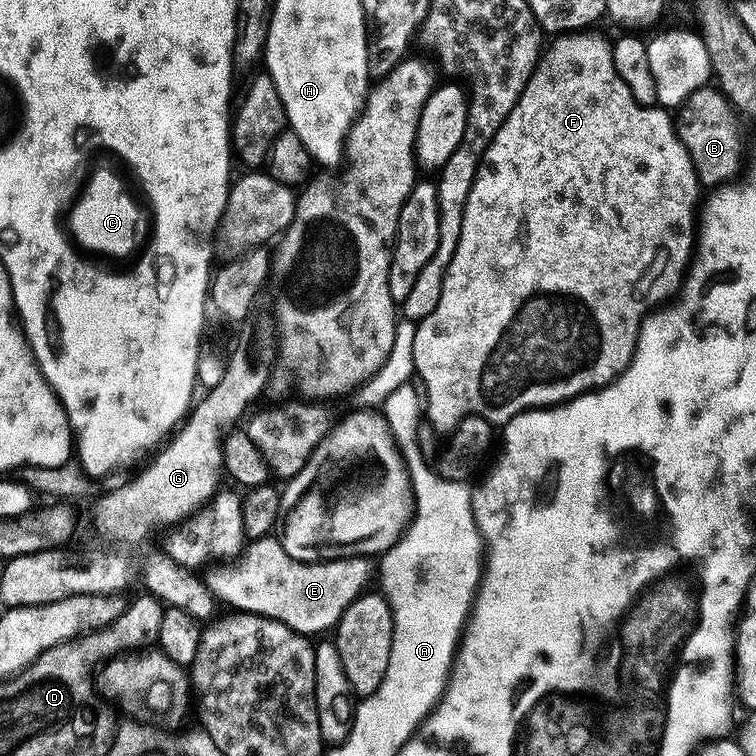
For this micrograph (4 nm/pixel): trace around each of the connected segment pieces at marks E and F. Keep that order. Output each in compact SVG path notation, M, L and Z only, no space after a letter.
M261 538L253 540L235 557L234 562L217 563L216 569L206 576L206 583L212 595L221 605L241 612L253 612L259 616L269 616L296 632L313 634L335 629L342 614L365 591L364 583L368 580L368 564L360 556L349 554L334 560L313 560L305 562L290 558L279 539Z
M581 30L560 34L553 40L556 41L549 48L547 45L546 51L540 57L540 63L536 65L532 77L526 82L514 110L510 110L506 122L502 122L498 134L494 134L482 162L478 166L478 174L474 178L474 186L470 186L470 198L466 198L466 210L462 214L462 234L458 238L458 250L454 250L454 258L450 262L442 282L442 298L438 298L438 306L434 306L434 311L426 314L426 318L416 325L416 333L414 334L415 375L418 380L419 378L421 380L419 380L419 383L422 385L422 400L426 405L427 423L429 420L440 432L448 432L451 428L459 429L462 421L467 416L480 416L493 426L503 426L520 412L562 404L573 400L575 396L583 396L586 392L611 384L621 372L627 370L628 364L632 361L632 355L637 352L636 339L640 333L640 323L644 321L649 312L653 311L654 306L663 305L665 301L679 293L684 283L686 269L692 259L694 251L694 213L698 208L698 196L696 200L698 181L696 171L690 162L690 154L686 154L686 146L682 146L682 142L676 137L676 126L673 117L659 106L639 104L634 98L634 94L630 94L630 90L626 90L626 82L622 82L622 78L618 78L618 70L614 70L612 45L607 39L604 41L596 33L596 30Z

